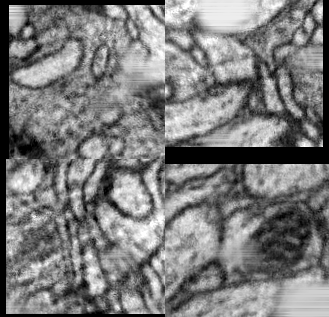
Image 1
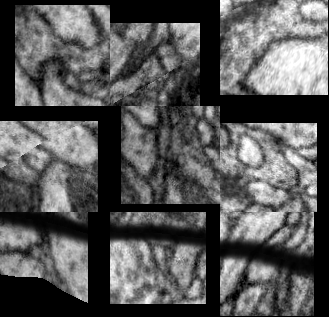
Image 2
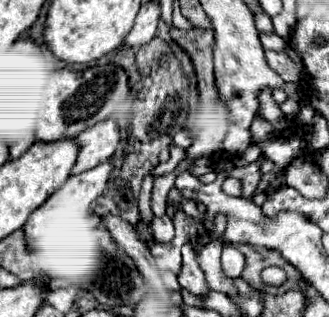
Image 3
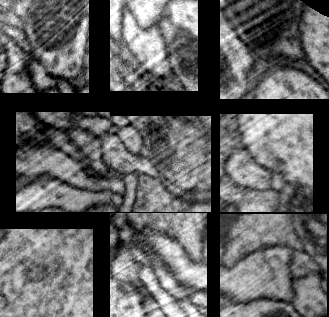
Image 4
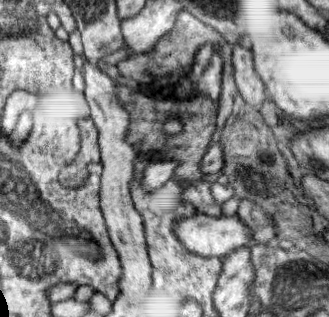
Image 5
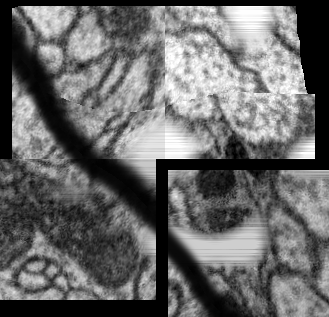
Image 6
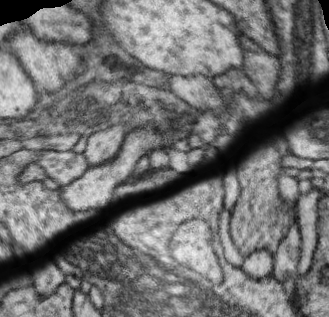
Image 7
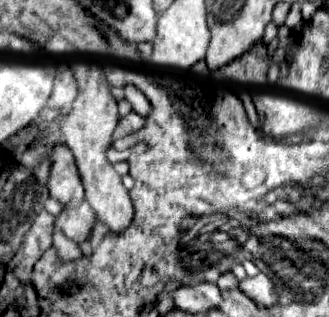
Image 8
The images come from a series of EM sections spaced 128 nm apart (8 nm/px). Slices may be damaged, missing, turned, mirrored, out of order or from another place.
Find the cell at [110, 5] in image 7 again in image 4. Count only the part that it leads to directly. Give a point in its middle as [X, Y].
[281, 125]

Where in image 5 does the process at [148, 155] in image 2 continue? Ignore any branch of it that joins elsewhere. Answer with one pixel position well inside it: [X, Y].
[326, 196]

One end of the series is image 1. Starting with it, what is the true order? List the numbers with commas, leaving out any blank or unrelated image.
1, 2, 3, 4, 5, 6, 7, 8

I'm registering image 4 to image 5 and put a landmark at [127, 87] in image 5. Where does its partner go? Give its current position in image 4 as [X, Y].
[198, 266]

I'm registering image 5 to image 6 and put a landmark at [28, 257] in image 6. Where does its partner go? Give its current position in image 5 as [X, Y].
[70, 281]

